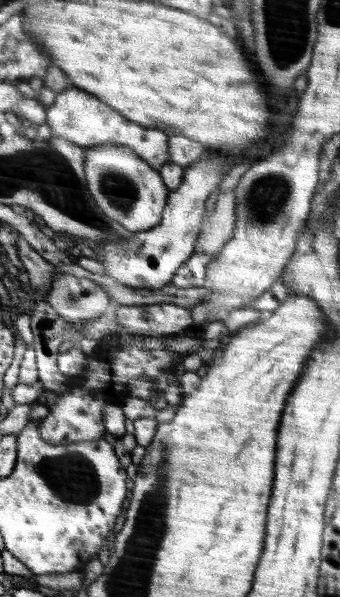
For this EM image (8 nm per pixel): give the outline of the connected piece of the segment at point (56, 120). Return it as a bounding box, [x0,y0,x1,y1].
[46,86,170,170]

